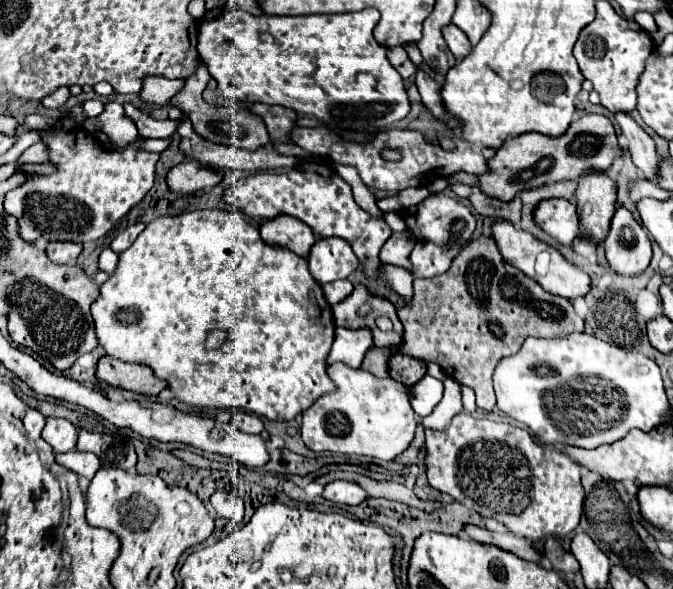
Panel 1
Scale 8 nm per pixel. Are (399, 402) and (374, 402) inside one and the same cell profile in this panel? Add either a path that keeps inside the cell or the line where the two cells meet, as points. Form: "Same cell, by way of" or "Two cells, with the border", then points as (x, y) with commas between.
Same cell, by way of (387, 403)

